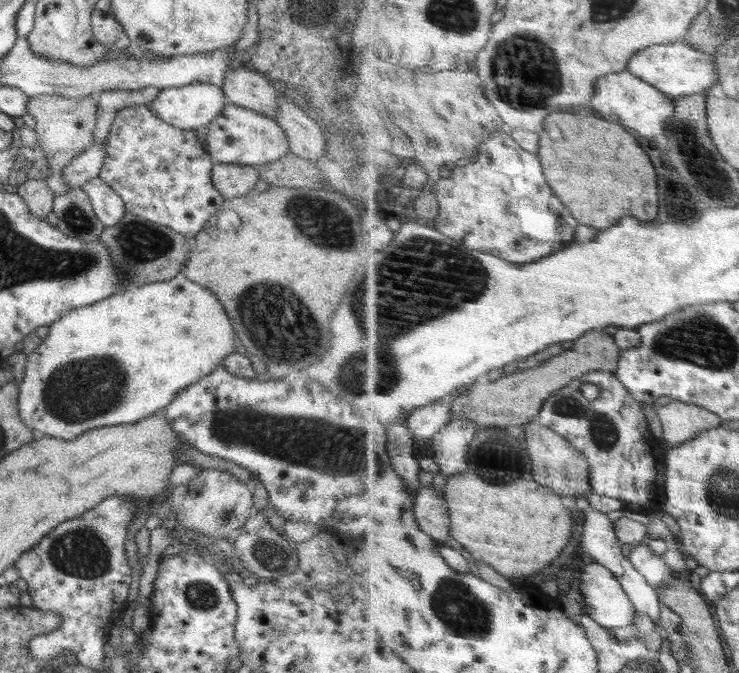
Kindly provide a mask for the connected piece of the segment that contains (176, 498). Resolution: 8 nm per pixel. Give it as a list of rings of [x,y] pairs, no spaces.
[[[200,470],[190,483],[172,487],[167,504],[176,514],[176,520],[188,530],[204,534],[208,539],[230,540],[242,529],[254,510],[253,490],[225,470]]]

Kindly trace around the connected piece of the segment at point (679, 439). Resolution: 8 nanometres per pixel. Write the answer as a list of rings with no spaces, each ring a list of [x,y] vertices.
[[[666,400],[657,406],[664,440],[670,448],[694,440],[700,432],[722,426],[723,417],[702,406]]]

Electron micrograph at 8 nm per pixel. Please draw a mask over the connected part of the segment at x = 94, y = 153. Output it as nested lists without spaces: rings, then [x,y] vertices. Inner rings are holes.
[[[106,140],[92,143],[84,153],[76,156],[66,169],[62,170],[64,181],[70,188],[81,187],[94,177],[98,177],[105,160]]]

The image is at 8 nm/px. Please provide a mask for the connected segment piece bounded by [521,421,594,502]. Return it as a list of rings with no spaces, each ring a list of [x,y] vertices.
[[[537,421],[521,427],[527,441],[530,458],[534,464],[534,480],[554,489],[558,496],[569,502],[575,497],[589,497],[594,493],[592,487],[592,463],[565,436]]]

